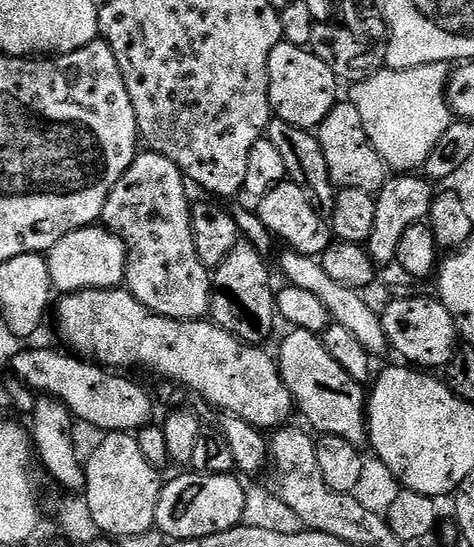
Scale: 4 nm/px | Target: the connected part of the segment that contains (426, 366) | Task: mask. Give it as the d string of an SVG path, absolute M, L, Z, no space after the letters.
M419 294L414 297L402 297L389 299L389 304L382 308L382 319L386 336L394 353L401 356L401 361L415 366L420 370L444 370L458 351L458 333L456 320L446 310L446 306L439 298Z

